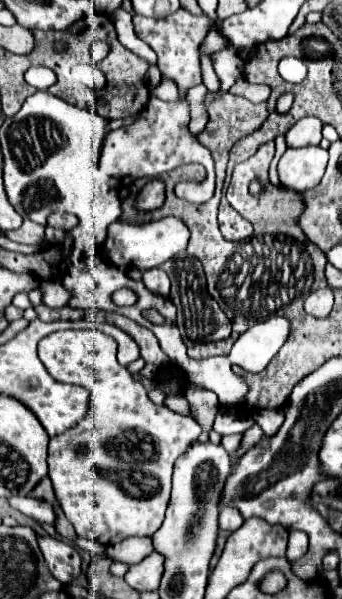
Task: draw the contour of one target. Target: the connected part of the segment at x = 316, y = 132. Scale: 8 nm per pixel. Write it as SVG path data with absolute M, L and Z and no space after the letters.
M301 118L299 122L295 122L287 134L285 134L285 142L289 148L299 148L299 146L311 146L311 144L319 144L321 142L321 120L319 118Z

